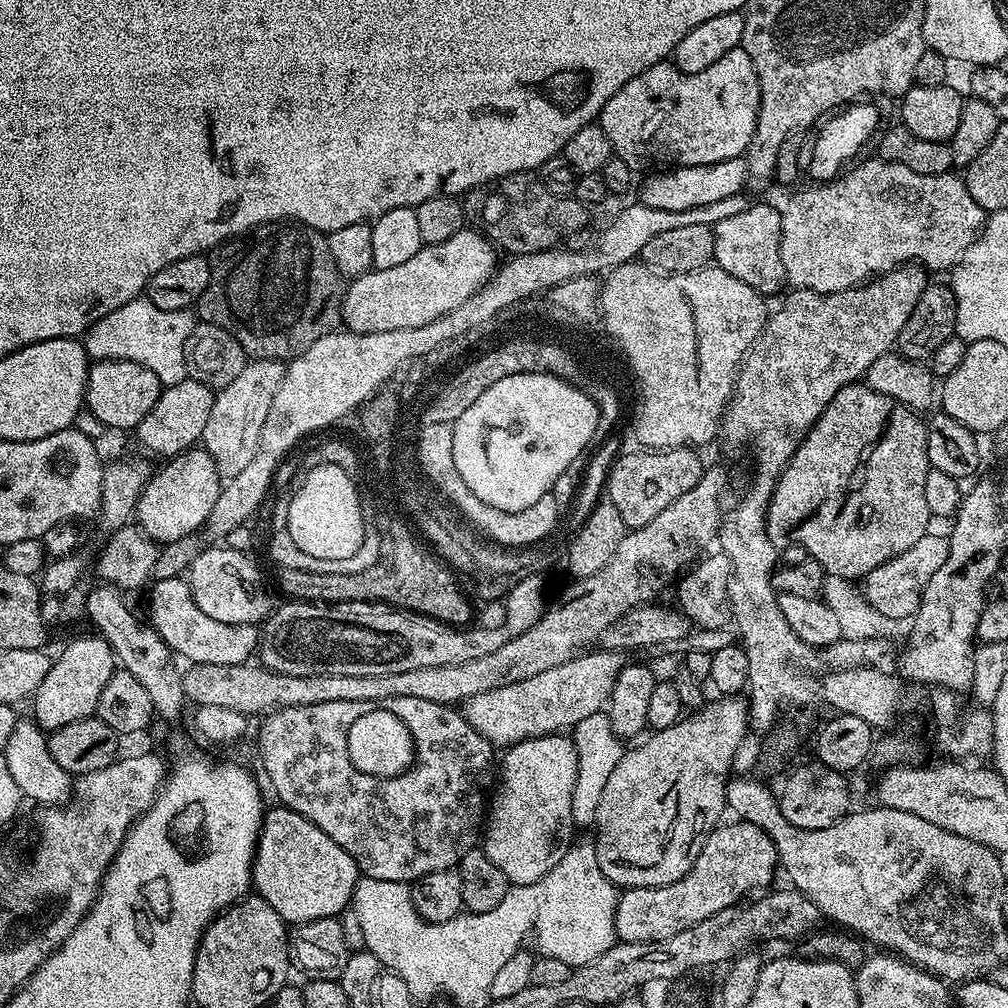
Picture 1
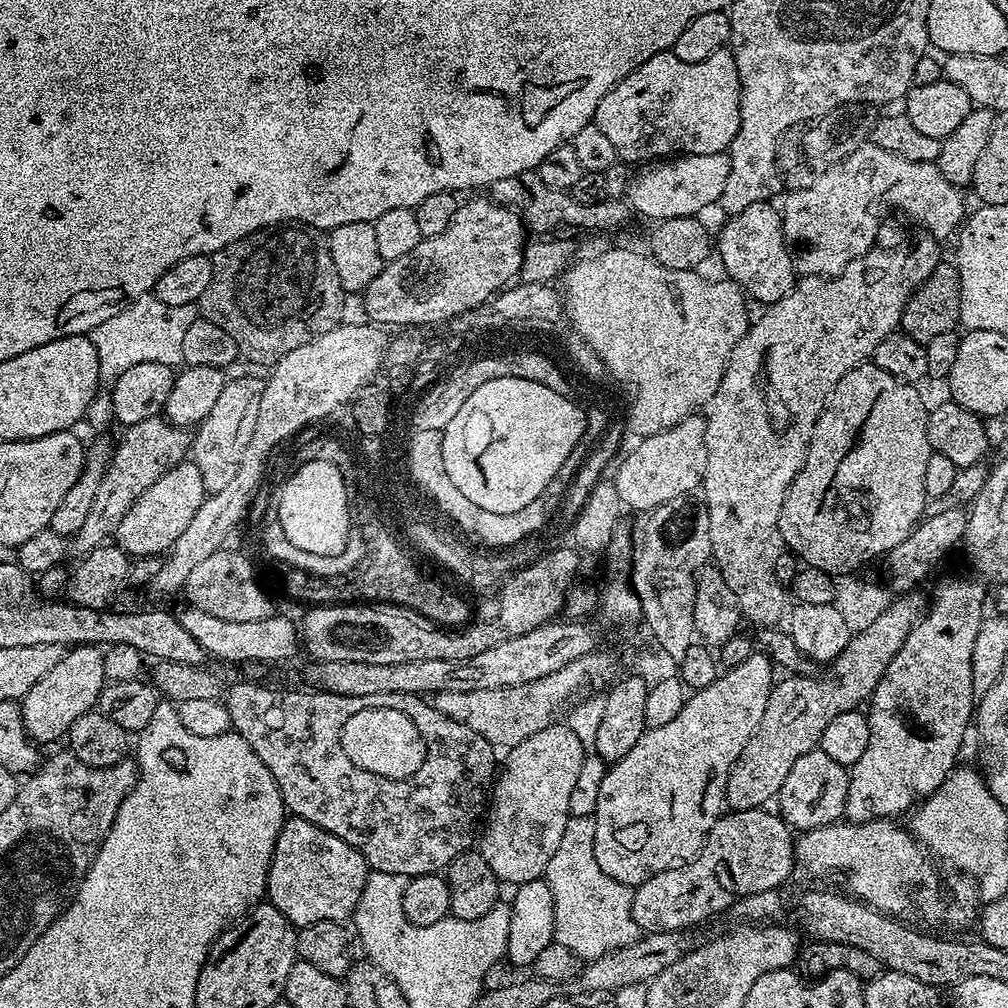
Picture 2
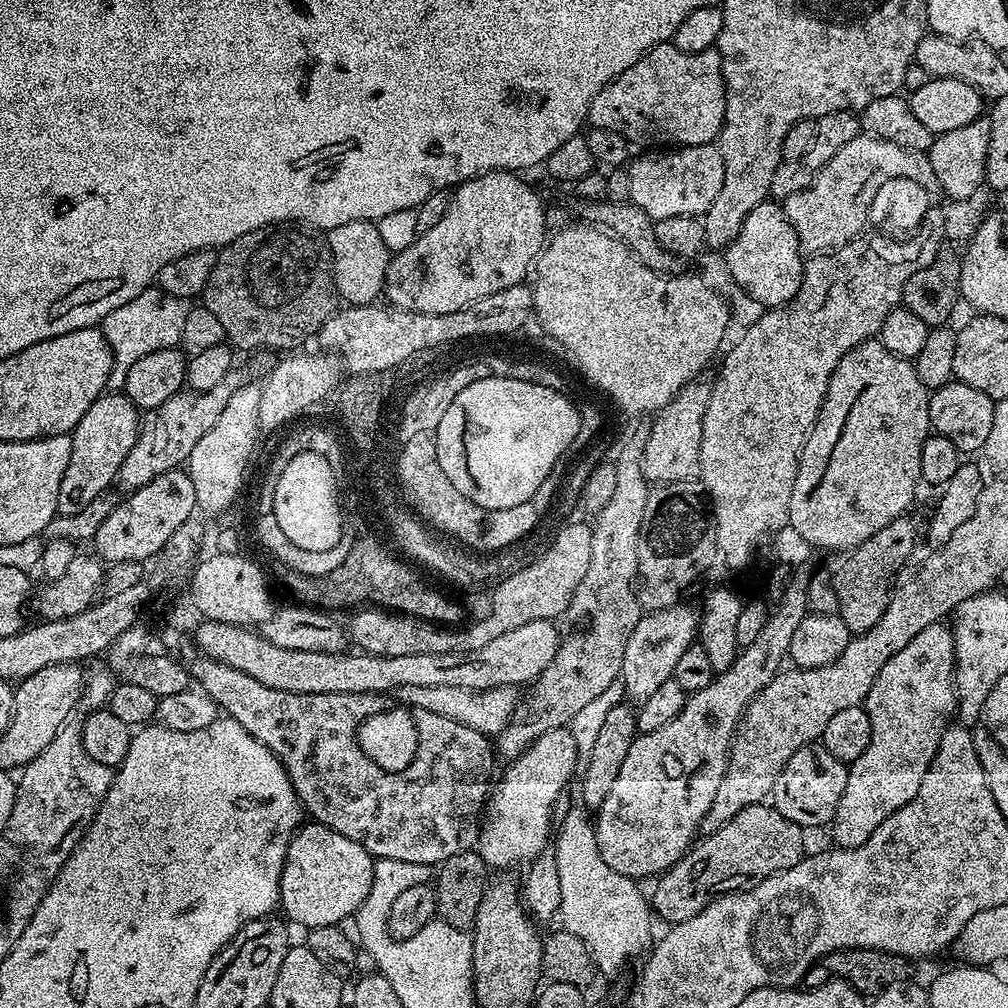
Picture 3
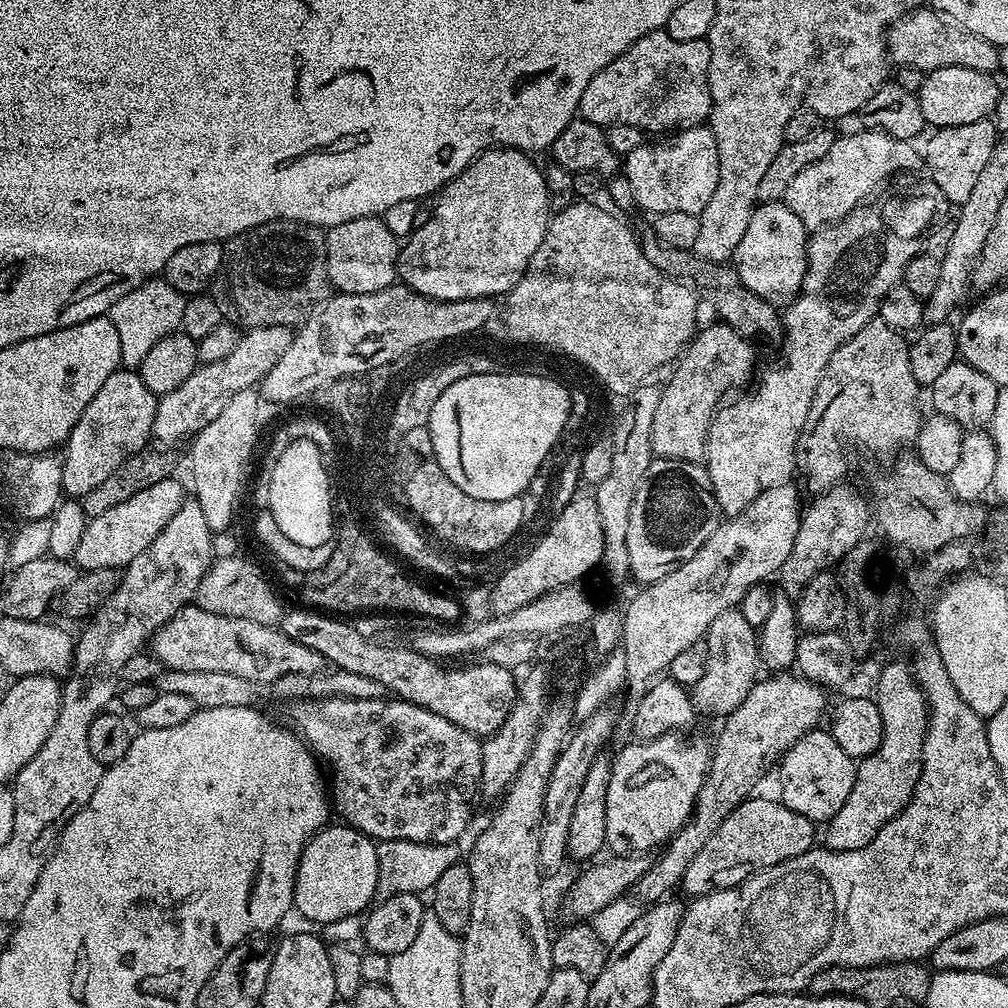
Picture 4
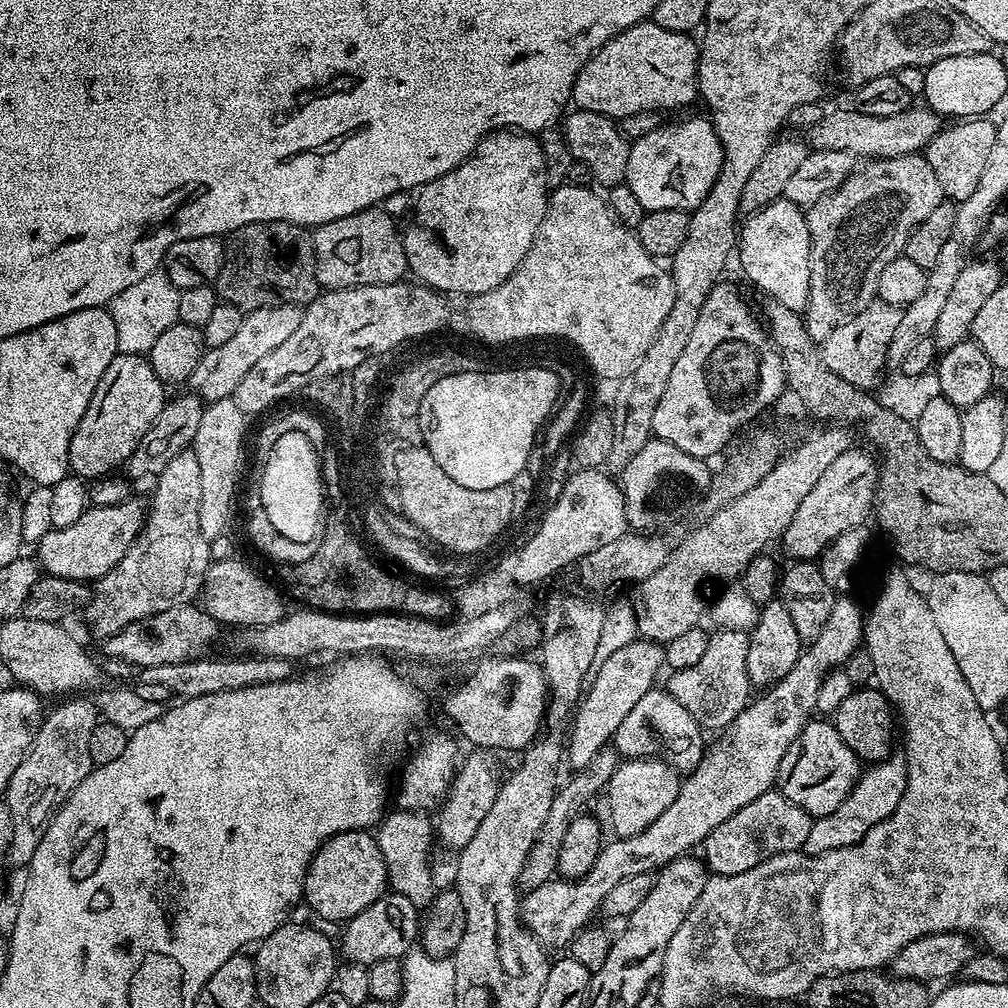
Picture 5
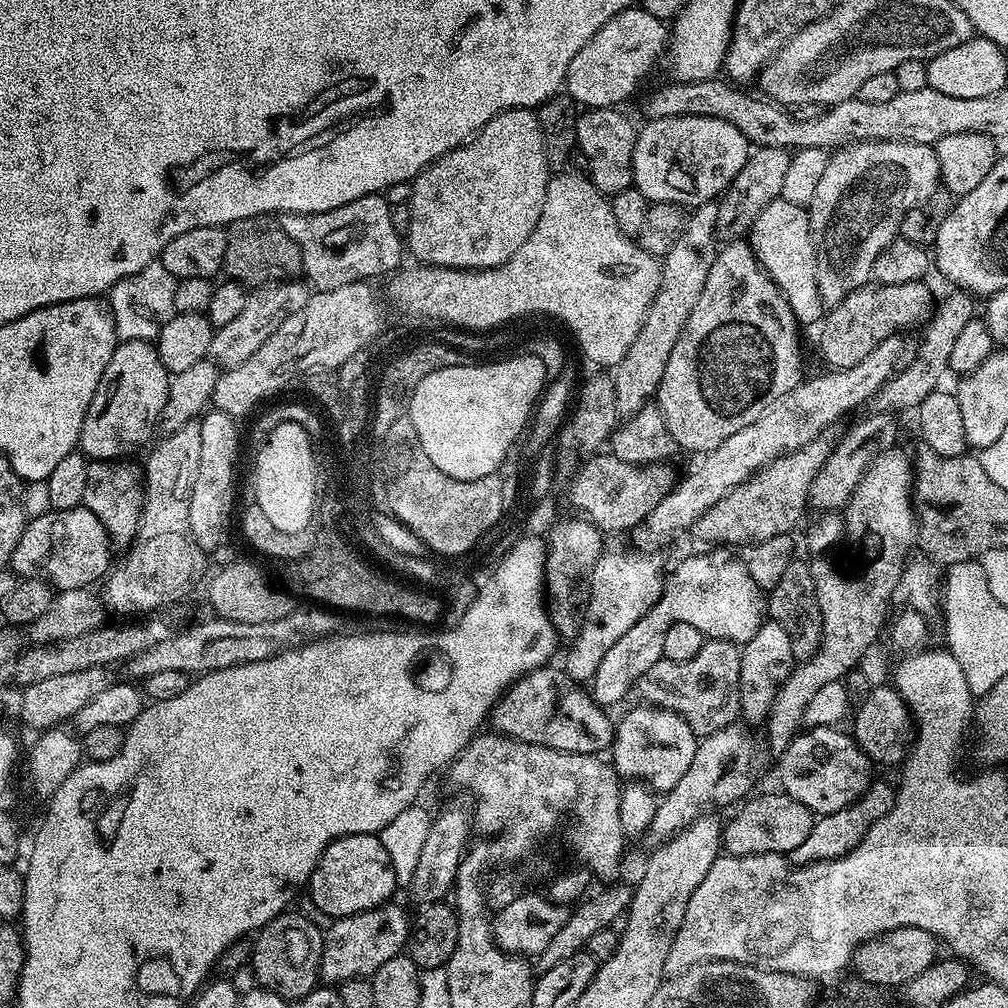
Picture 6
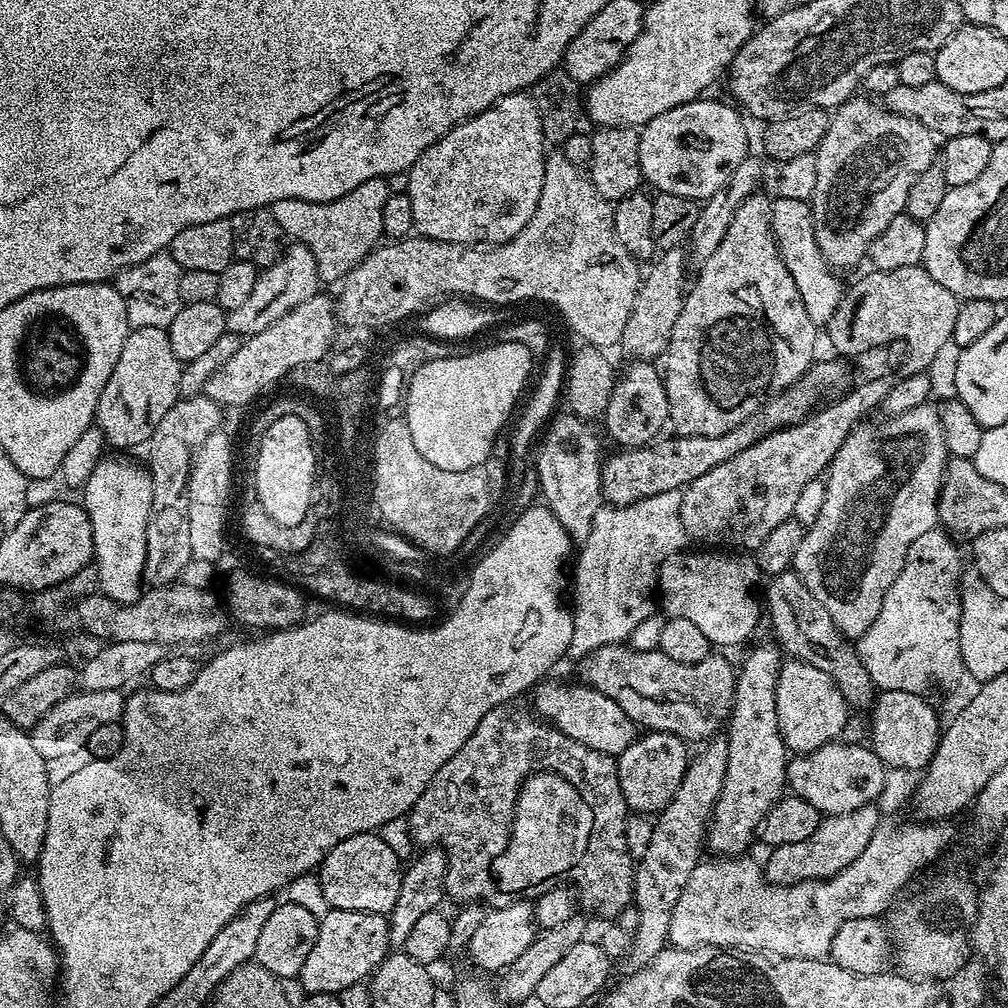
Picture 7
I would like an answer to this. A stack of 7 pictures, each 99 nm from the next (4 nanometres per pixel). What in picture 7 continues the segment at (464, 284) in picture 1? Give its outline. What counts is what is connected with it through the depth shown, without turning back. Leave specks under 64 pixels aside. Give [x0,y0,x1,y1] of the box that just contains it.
[407,91,546,246]

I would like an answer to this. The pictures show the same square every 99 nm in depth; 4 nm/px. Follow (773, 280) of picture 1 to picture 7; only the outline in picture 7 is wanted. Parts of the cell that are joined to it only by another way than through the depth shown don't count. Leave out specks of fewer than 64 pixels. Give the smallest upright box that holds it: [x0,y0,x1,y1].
[772,198,846,326]

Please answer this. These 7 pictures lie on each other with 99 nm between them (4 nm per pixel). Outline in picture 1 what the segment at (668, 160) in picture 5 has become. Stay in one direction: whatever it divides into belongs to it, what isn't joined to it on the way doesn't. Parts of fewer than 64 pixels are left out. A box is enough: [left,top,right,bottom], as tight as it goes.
[639,156,748,210]

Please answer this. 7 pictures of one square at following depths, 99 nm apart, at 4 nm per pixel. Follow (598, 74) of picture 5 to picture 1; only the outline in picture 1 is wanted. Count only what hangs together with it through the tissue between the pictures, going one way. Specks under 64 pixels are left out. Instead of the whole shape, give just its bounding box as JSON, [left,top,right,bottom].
[598,47,760,170]

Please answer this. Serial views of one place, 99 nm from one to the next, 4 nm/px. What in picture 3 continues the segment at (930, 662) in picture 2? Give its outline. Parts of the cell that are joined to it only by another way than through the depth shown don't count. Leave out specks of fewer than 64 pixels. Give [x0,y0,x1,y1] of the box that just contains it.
[830,622,958,848]

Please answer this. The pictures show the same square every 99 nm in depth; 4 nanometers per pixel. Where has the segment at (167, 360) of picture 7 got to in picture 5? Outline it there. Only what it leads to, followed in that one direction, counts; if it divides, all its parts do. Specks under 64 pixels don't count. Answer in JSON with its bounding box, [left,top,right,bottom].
[69,354,166,482]

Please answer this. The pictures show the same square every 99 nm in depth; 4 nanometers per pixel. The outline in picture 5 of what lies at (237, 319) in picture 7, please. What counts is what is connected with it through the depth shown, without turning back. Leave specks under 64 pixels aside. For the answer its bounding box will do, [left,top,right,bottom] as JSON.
[190,304,303,402]

